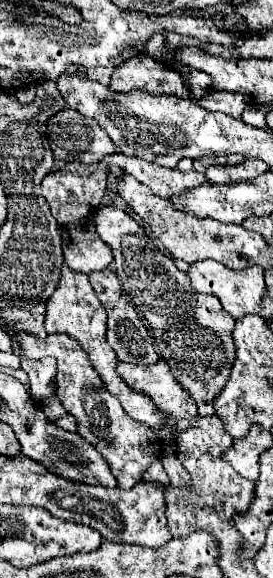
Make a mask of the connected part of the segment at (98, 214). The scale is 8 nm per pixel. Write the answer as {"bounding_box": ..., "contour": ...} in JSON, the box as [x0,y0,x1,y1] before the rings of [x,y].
{"bounding_box":[94,206,236,416],"contour":[[[102,206],[94,212],[94,220],[96,232],[114,252],[116,274],[120,276],[120,284],[124,284],[124,300],[136,304],[136,312],[148,318],[148,324],[150,320],[160,320],[160,326],[152,328],[152,344],[156,344],[160,360],[168,362],[176,380],[194,398],[198,416],[212,416],[212,400],[222,392],[236,362],[236,346],[232,340],[234,318],[224,312],[216,296],[192,292],[188,276],[176,268],[172,258],[150,242],[138,222],[124,210]]]}

